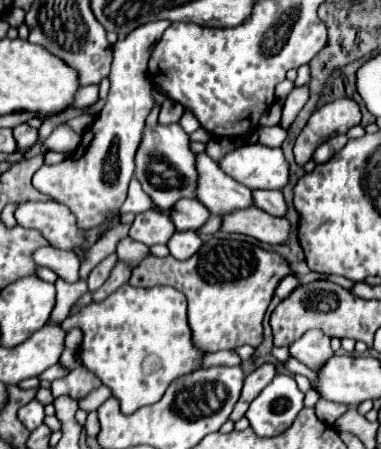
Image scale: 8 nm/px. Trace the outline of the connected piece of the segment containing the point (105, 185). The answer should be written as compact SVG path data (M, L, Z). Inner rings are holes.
M153 21L153 23L141 25L141 27L133 29L123 41L117 41L113 45L113 67L111 67L111 75L109 75L111 89L109 89L109 97L107 97L103 111L85 129L83 141L71 153L73 157L67 157L65 161L57 163L57 165L43 165L33 175L33 187L37 191L53 197L57 203L67 205L77 219L77 227L83 231L105 223L109 219L109 215L113 215L121 209L121 205L127 197L127 185L129 185L133 171L135 171L135 153L137 153L137 147L139 147L141 137L143 137L145 119L151 113L151 109L155 107L155 99L151 93L151 81L147 77L147 61L149 61L149 55L153 51L153 45L157 43L157 39L161 39L163 31L169 25L171 25L169 21Z

